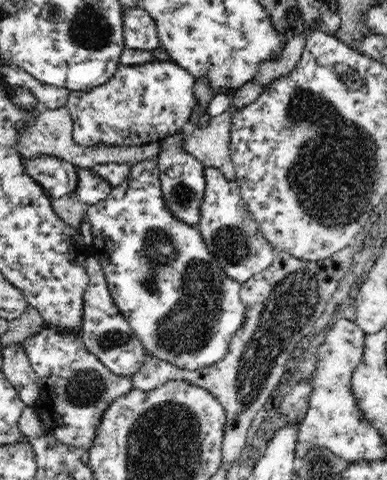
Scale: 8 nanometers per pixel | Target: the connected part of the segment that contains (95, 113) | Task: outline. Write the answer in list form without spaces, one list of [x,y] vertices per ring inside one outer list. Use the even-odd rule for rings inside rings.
[[[165,56],[136,66],[120,65],[104,84],[87,91],[69,91],[67,107],[73,122],[72,137],[84,147],[144,146],[189,129],[190,116],[196,108],[194,82],[192,74]]]

